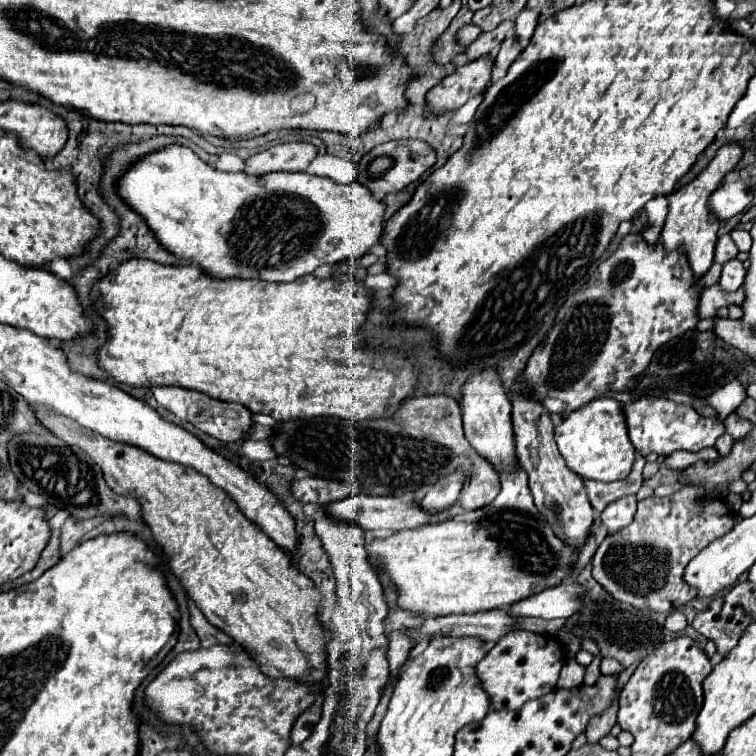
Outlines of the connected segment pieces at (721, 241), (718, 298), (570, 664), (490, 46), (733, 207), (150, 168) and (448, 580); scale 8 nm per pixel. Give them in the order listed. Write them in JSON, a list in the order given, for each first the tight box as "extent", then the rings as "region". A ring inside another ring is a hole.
[{"extent":[714,234,738,264],"region":[[[728,234],[720,236],[720,238],[718,238],[718,242],[716,242],[716,252],[714,252],[716,262],[718,262],[718,264],[724,264],[724,262],[728,262],[728,260],[736,258],[736,254],[738,254],[738,248],[734,246],[732,238],[730,238]]]},{"extent":[696,284,744,318],"region":[[[718,284],[706,288],[700,292],[700,298],[698,298],[698,308],[696,308],[696,316],[698,318],[712,318],[718,308],[722,306],[730,306],[730,304],[742,304],[742,298],[744,298],[744,290],[740,288],[738,292],[734,294],[726,294],[724,290],[720,290]]]},{"extent":[558,658,586,688],"region":[[[576,658],[568,660],[560,672],[560,680],[558,680],[558,688],[574,688],[574,686],[582,686],[584,682],[584,672],[586,666],[578,664]]]},{"extent":[466,20,514,62],"region":[[[510,20],[510,22],[502,22],[502,26],[498,26],[498,30],[492,30],[490,34],[482,32],[482,34],[466,48],[466,58],[468,58],[468,62],[492,54],[492,52],[502,44],[502,40],[506,38],[506,34],[508,34],[512,28],[514,28],[514,22]]]},{"extent":[708,180,752,220],"region":[[[740,180],[724,182],[712,192],[708,208],[720,220],[728,220],[728,218],[740,214],[750,202],[752,202],[752,192],[748,192],[748,186],[744,182],[740,182]]]},{"extent":[116,144,384,282],"region":[[[170,144],[164,146],[160,150],[154,150],[138,160],[134,160],[128,170],[124,174],[120,174],[118,182],[116,182],[116,194],[120,196],[120,200],[134,210],[144,222],[146,226],[152,230],[152,234],[156,236],[156,240],[174,256],[182,258],[182,260],[192,260],[196,262],[206,274],[210,274],[212,278],[218,280],[230,280],[230,278],[260,278],[266,282],[292,282],[304,274],[312,274],[318,266],[322,264],[336,264],[338,260],[344,258],[362,258],[370,246],[378,244],[378,238],[382,234],[382,222],[384,222],[384,204],[380,200],[376,200],[372,196],[372,192],[368,188],[364,188],[358,182],[352,184],[338,184],[332,182],[330,178],[322,178],[322,176],[312,176],[308,172],[268,172],[262,176],[250,176],[244,172],[222,172],[216,170],[212,166],[208,166],[206,162],[202,162],[188,146],[180,146],[180,144]]]},{"extent":[366,468,574,616],"region":[[[520,468],[514,474],[500,474],[502,490],[496,500],[484,508],[472,512],[452,514],[442,522],[430,522],[414,530],[400,530],[388,538],[372,538],[366,544],[368,564],[376,576],[386,576],[396,592],[398,608],[418,608],[412,614],[418,616],[448,616],[448,614],[474,614],[492,608],[508,608],[510,604],[538,594],[550,586],[560,584],[570,576],[570,564],[574,562],[574,550],[566,546],[540,516],[532,502],[526,472]]]}]

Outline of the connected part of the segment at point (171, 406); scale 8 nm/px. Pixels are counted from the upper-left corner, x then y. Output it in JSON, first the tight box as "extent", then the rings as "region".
{"extent":[154,386,252,442],"region":[[[160,386],[160,388],[154,388],[154,398],[156,398],[156,402],[160,406],[164,406],[166,410],[170,410],[176,418],[192,422],[198,430],[202,430],[202,432],[206,432],[206,434],[222,440],[222,442],[244,440],[244,434],[252,426],[252,412],[246,406],[236,404],[236,402],[216,400],[216,398],[210,398],[210,396],[206,396],[202,392],[196,392],[196,390]]]}

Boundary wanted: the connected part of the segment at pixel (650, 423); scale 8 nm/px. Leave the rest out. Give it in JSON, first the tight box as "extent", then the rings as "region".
{"extent":[624,396,724,456],"region":[[[642,396],[630,404],[624,404],[624,416],[628,424],[628,434],[632,436],[632,444],[638,454],[648,456],[646,450],[660,450],[654,452],[658,456],[670,456],[674,450],[702,450],[706,446],[714,446],[716,438],[724,434],[724,426],[716,418],[700,416],[688,404],[676,404],[668,398],[658,396]]]}

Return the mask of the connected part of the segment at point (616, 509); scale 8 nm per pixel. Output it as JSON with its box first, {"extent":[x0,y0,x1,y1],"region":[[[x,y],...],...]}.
{"extent":[600,496,636,534],"region":[[[624,496],[620,500],[614,500],[606,506],[606,510],[600,514],[602,524],[608,528],[608,534],[616,534],[618,530],[626,528],[636,514],[636,496]]]}

